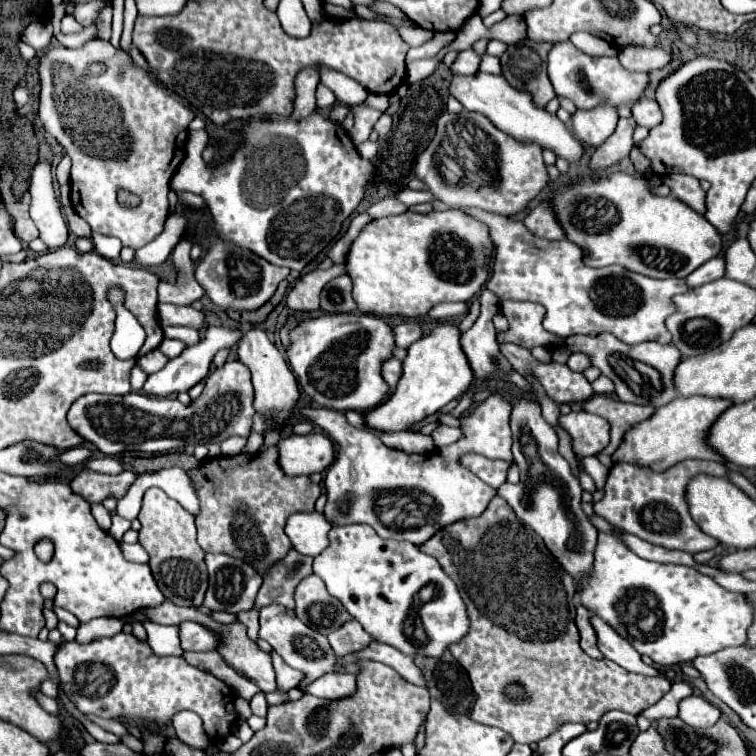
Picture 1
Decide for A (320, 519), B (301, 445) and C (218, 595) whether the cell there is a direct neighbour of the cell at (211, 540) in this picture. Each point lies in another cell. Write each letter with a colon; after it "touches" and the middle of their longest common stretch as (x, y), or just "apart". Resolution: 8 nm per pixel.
A: touches (285, 524)
B: touches (284, 470)
C: touches (239, 558)

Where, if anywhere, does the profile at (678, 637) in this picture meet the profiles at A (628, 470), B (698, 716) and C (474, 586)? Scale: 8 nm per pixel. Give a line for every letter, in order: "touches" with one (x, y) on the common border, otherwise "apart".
A: touches (619, 528)
B: apart
C: touches (577, 592)

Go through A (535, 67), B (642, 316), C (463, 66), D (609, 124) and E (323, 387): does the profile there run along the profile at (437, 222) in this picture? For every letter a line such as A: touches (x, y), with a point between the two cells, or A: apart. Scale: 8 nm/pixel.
A: apart
B: touches (483, 224)
C: apart
D: apart
E: touches (369, 313)

